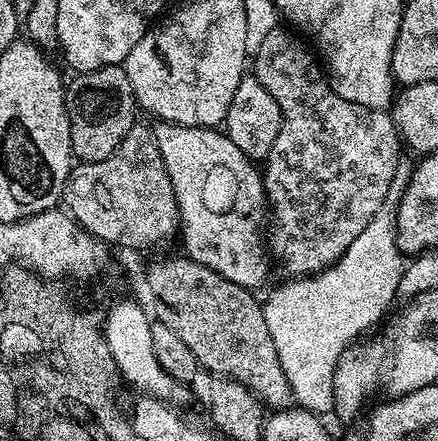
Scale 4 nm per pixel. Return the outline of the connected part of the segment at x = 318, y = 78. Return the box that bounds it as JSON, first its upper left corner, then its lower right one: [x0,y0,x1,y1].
[252,29,400,276]

